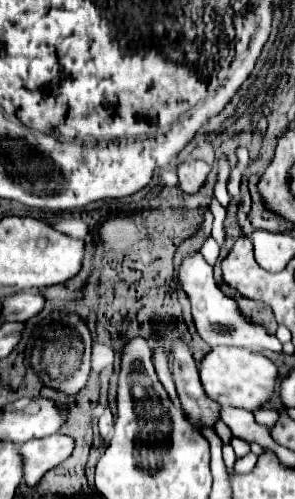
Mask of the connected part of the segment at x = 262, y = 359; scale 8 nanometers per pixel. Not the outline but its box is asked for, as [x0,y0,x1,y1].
[199,346,279,412]

